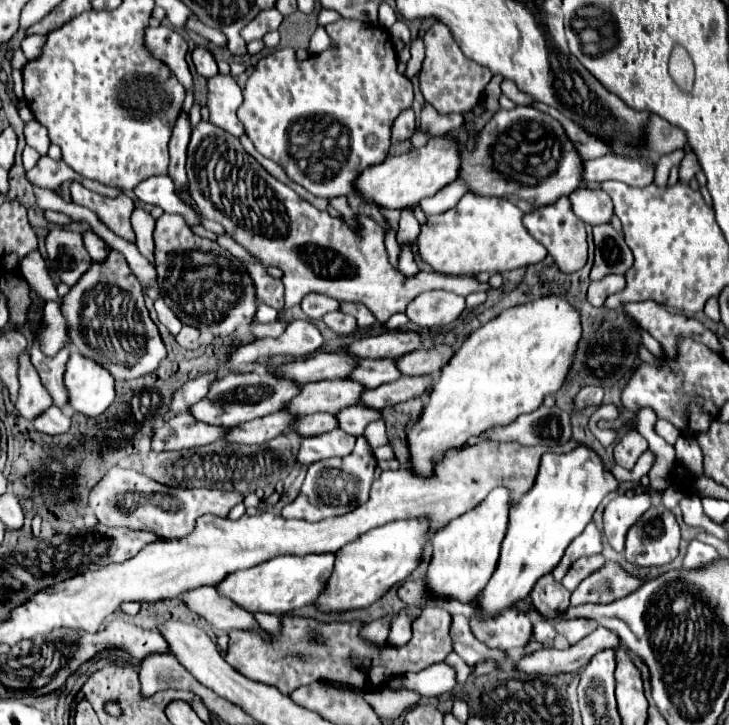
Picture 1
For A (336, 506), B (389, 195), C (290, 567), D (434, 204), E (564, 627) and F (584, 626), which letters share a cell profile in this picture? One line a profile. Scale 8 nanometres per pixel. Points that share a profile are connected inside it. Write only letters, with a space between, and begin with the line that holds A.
A
B
C
D
E F

